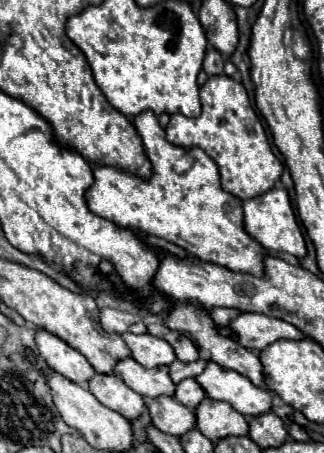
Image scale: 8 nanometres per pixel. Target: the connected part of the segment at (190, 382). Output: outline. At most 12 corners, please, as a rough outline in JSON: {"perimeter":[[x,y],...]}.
{"perimeter":[[196,379],[176,385],[174,397],[182,405],[196,409],[206,391]]}

